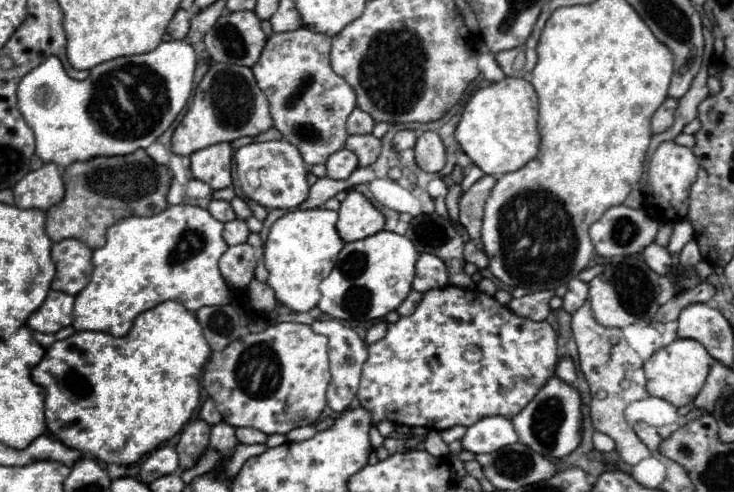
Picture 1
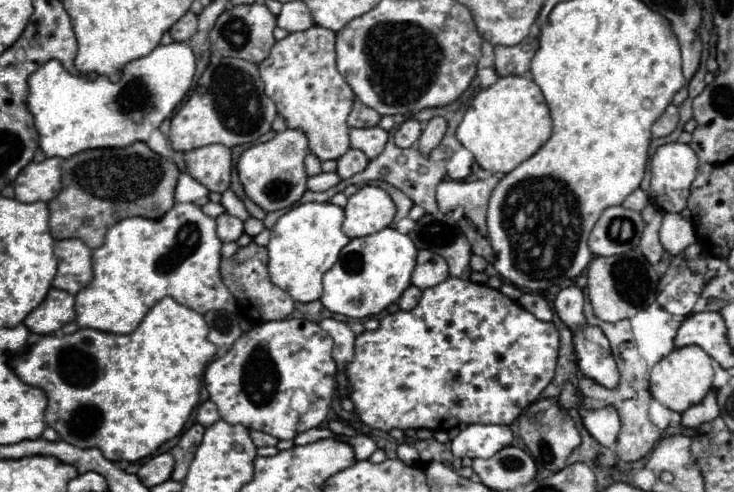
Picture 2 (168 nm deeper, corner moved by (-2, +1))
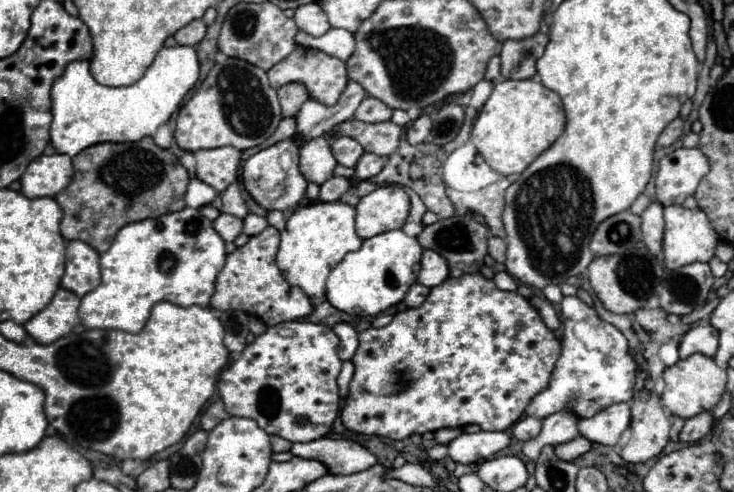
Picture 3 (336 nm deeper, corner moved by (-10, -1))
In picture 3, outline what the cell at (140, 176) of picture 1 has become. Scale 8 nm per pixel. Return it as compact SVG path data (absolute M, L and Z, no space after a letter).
M142 138L140 142L134 144L112 144L112 142L94 144L82 150L78 156L74 156L72 164L74 164L74 178L70 186L54 198L64 210L60 234L66 240L82 240L98 252L106 252L110 248L114 236L122 226L146 218L160 218L162 214L178 212L186 206L184 194L190 180L188 172L172 152L158 148L152 138Z

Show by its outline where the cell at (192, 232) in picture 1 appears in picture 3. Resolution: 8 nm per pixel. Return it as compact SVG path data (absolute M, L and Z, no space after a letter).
M184 208L156 220L126 224L108 252L100 254L102 284L81 299L79 316L86 328L140 332L158 302L210 308L216 278L226 262L224 240L200 210Z

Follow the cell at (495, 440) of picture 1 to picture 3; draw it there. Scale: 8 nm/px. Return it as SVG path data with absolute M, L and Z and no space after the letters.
M476 432L476 434L460 434L456 440L448 444L448 454L454 462L470 464L486 460L510 446L510 434L506 432Z

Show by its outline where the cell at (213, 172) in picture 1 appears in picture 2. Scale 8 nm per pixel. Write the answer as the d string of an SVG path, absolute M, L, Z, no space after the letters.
M210 144L184 154L188 174L202 182L210 192L224 192L230 186L232 152L222 144Z

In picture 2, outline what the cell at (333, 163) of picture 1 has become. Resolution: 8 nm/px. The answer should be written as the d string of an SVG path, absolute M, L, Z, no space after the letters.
M350 148L350 150L338 160L338 176L340 176L342 180L352 178L354 174L362 172L362 170L368 166L368 162L370 162L370 160L366 158L366 154L364 154L362 150Z

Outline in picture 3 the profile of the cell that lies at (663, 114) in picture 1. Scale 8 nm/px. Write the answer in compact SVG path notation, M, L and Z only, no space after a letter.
M682 118L672 120L672 122L664 128L664 132L660 134L658 146L670 146L670 144L674 144L674 142L682 136L682 128L684 128L684 120L682 120Z

